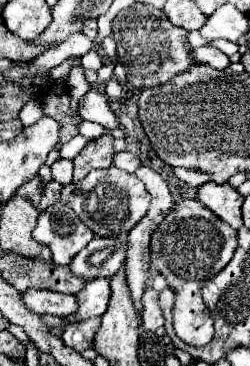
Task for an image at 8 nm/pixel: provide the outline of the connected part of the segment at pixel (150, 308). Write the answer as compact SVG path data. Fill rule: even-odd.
M148 287L148 291L144 293L144 323L142 323L142 329L144 331L156 331L158 327L164 325L164 315L162 315L162 309L158 305L158 291Z

